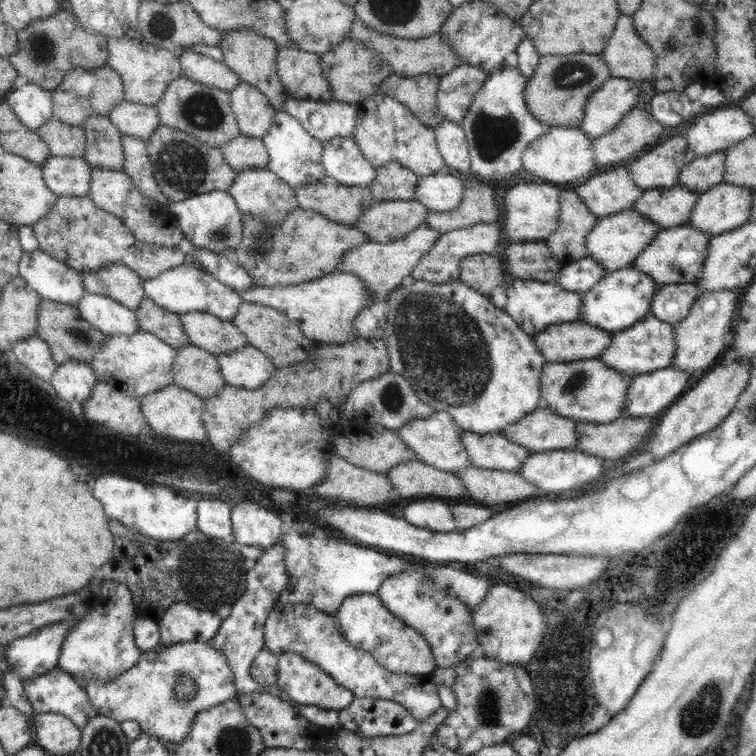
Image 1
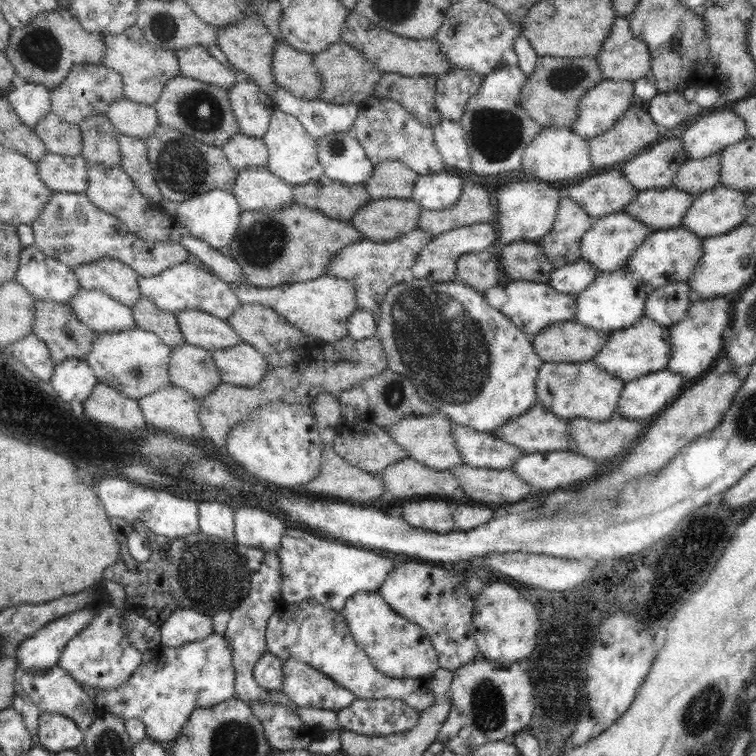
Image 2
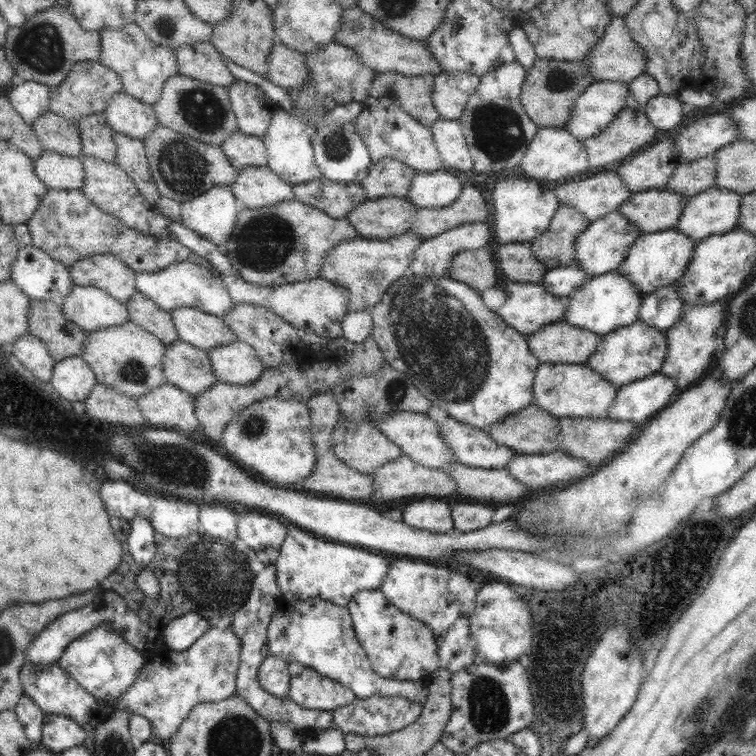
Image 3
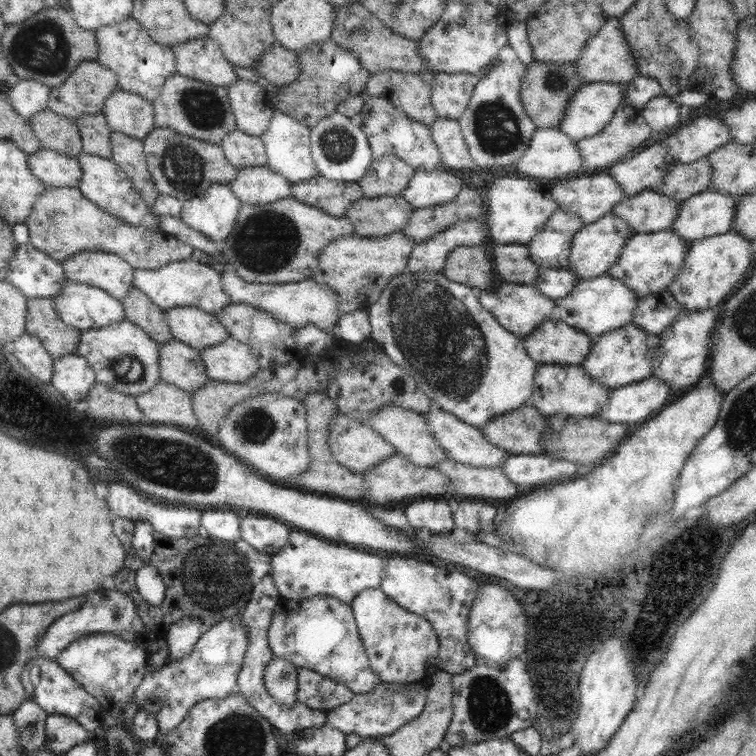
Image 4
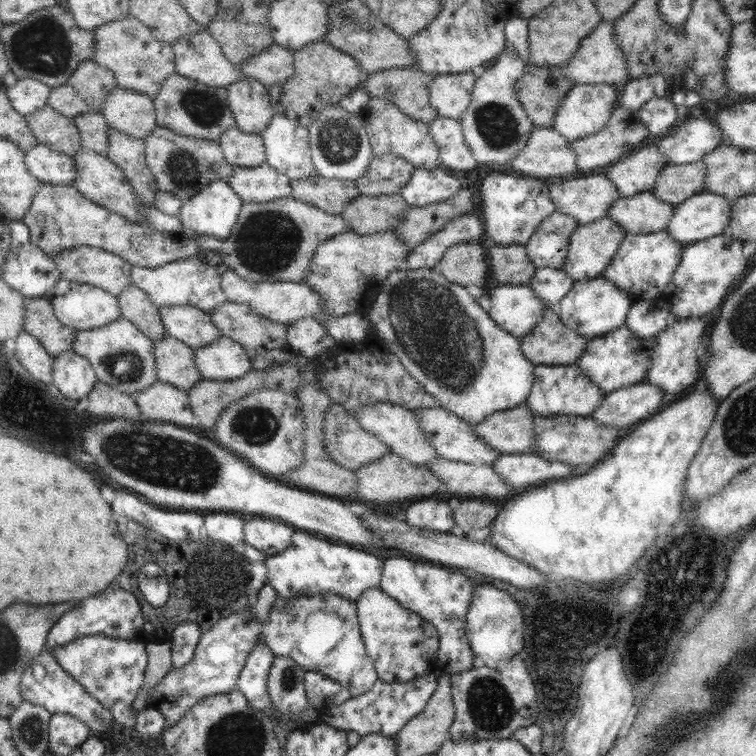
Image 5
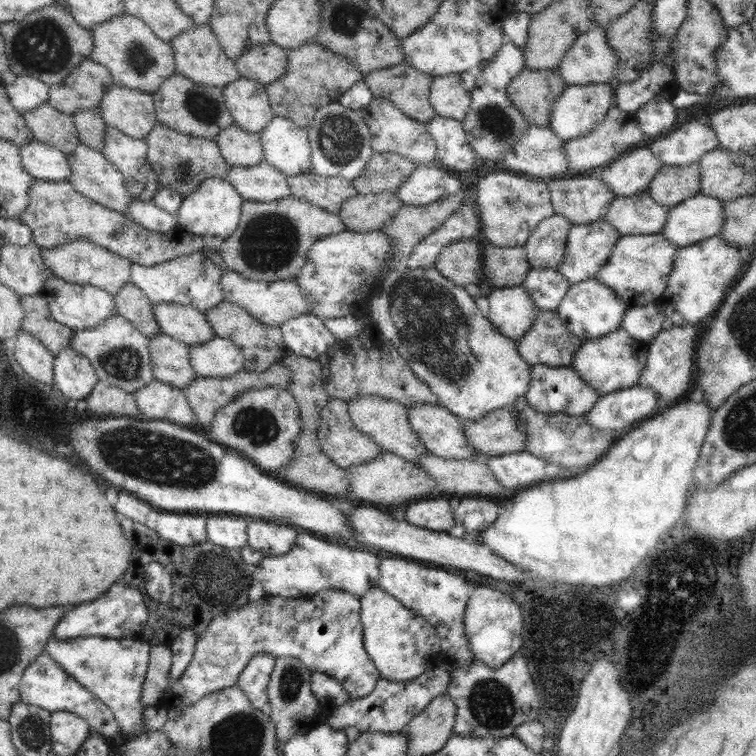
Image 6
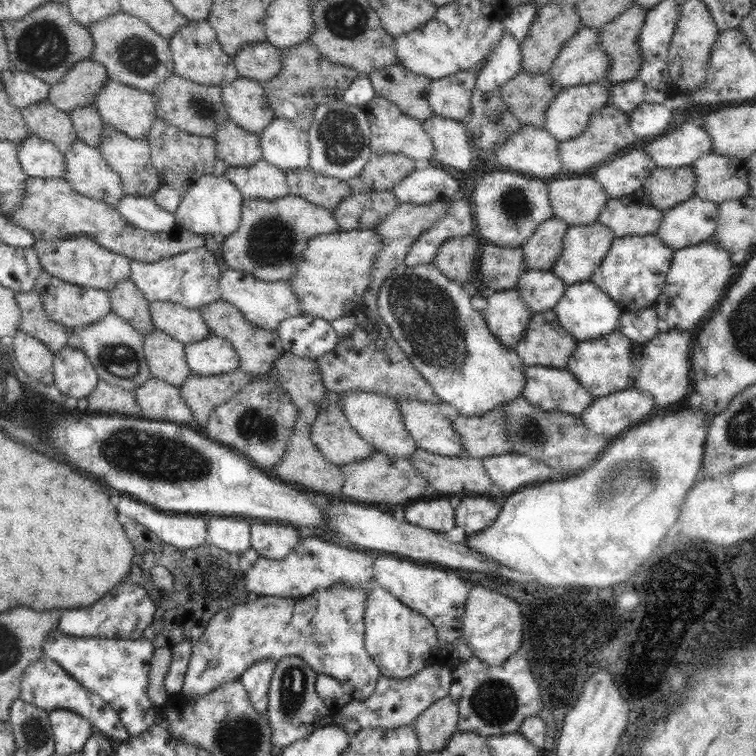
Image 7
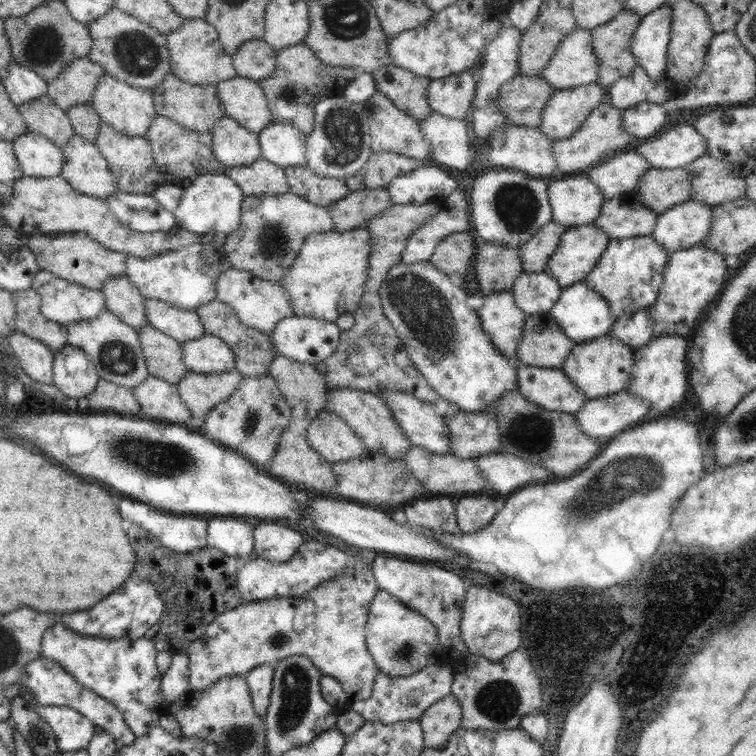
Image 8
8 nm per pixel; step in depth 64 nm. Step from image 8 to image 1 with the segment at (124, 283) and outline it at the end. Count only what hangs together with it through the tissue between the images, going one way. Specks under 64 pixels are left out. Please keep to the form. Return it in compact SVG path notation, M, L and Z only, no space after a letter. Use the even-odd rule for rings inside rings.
M144 297L140 306L135 309L139 328L144 332L155 334L168 346L178 350L190 345L179 314L162 308L151 298Z

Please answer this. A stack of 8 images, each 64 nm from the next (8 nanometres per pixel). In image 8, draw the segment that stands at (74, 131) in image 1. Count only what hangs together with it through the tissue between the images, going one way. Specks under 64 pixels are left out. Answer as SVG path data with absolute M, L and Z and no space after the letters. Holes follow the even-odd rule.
M42 94L42 97L24 105L18 105L17 108L25 120L27 130L48 138L60 151L74 137L75 133L66 111L56 107L47 94Z

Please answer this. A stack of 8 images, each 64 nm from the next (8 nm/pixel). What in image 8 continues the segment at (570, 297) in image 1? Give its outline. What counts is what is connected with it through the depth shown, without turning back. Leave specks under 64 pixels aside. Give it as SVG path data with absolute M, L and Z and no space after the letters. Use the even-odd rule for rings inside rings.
M511 291L486 294L482 308L476 310L482 328L508 359L518 360L517 348L522 340L527 314L518 308Z

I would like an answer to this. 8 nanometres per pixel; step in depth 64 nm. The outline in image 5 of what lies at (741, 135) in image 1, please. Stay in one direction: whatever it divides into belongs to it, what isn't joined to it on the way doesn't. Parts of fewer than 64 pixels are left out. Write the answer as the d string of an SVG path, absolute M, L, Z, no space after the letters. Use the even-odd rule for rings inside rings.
M696 118L696 120L681 121L671 133L662 137L656 148L667 158L668 164L681 165L702 161L705 154L714 151L721 145L722 129L719 129L719 126L712 120Z

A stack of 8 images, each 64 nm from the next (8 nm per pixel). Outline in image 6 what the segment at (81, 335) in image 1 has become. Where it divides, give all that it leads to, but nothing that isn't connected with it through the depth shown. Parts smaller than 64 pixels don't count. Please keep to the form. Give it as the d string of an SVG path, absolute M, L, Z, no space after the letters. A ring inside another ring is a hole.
M42 294L21 296L20 302L24 311L22 331L37 338L54 356L69 346L75 330L52 318L48 303Z

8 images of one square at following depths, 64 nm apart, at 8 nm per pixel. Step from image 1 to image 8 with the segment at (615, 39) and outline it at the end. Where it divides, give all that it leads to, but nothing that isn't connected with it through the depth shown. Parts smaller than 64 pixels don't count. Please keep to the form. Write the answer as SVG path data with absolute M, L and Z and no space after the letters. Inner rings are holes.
M577 26L563 38L539 77L555 90L595 83L601 62L595 55L591 38L591 30Z

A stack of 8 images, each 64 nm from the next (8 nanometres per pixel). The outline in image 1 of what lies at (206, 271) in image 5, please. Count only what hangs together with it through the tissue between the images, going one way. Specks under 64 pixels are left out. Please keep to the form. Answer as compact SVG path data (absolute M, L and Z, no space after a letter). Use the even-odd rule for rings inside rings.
M186 262L160 273L156 278L142 279L141 283L146 297L179 315L188 312L208 313L216 318L231 321L243 303L243 298L233 288L220 282L212 273L197 269Z

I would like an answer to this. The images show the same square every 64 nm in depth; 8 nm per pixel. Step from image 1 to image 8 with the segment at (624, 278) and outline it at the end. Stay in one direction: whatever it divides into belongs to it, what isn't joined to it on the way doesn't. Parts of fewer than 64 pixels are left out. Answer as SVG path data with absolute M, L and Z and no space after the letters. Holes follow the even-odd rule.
M583 281L561 289L560 298L548 313L558 323L562 332L576 344L606 336L616 319L606 299L602 298L601 294L598 294L589 286L586 286Z

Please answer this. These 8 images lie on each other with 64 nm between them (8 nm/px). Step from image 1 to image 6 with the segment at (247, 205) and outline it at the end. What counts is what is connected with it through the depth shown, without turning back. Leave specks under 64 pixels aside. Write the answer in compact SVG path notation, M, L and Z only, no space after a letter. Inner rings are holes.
M265 160L256 166L231 166L224 179L237 190L244 201L270 202L291 195L287 176Z

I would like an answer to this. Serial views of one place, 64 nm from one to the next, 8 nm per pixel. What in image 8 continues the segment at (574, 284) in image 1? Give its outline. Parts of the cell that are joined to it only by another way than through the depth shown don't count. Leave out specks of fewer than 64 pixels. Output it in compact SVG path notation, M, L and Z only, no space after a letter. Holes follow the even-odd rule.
M523 271L514 281L511 292L518 308L527 315L548 313L560 298L561 286L545 271L529 273Z

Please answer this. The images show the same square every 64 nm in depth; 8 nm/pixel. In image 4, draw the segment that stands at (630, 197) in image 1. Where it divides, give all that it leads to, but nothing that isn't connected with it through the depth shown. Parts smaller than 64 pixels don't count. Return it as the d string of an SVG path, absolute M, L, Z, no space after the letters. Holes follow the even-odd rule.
M610 174L564 179L551 189L551 197L564 212L574 212L584 224L598 221L626 197Z

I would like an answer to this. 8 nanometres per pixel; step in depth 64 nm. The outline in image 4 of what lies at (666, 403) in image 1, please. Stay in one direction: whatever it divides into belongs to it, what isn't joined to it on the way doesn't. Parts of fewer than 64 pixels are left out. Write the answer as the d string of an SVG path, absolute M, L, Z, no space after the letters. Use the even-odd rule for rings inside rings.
M656 377L618 387L609 393L609 401L599 414L601 419L637 428L658 414L670 398L671 388Z

